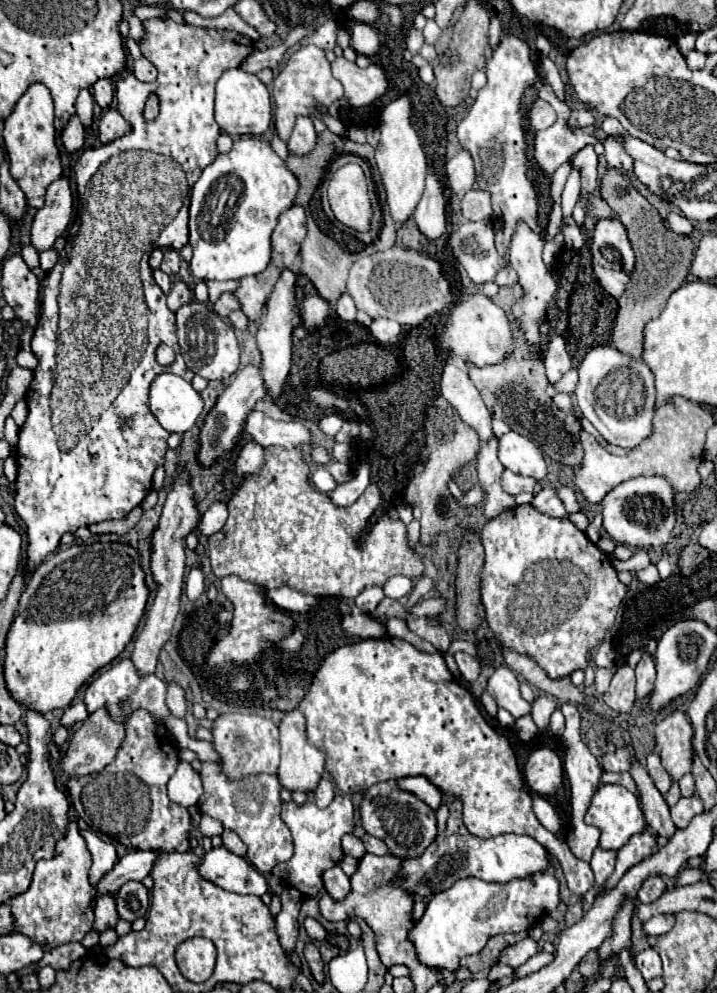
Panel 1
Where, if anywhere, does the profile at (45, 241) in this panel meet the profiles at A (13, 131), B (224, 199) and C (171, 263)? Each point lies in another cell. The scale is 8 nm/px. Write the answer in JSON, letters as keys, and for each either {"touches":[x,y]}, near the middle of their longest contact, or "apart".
{"A":{"touches":[46,190]},"B":"apart","C":"apart"}

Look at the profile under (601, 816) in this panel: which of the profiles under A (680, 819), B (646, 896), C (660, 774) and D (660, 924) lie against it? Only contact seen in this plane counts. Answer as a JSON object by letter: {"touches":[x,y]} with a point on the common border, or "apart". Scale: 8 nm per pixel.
{"A":"apart","B":"apart","C":"apart","D":"apart"}

